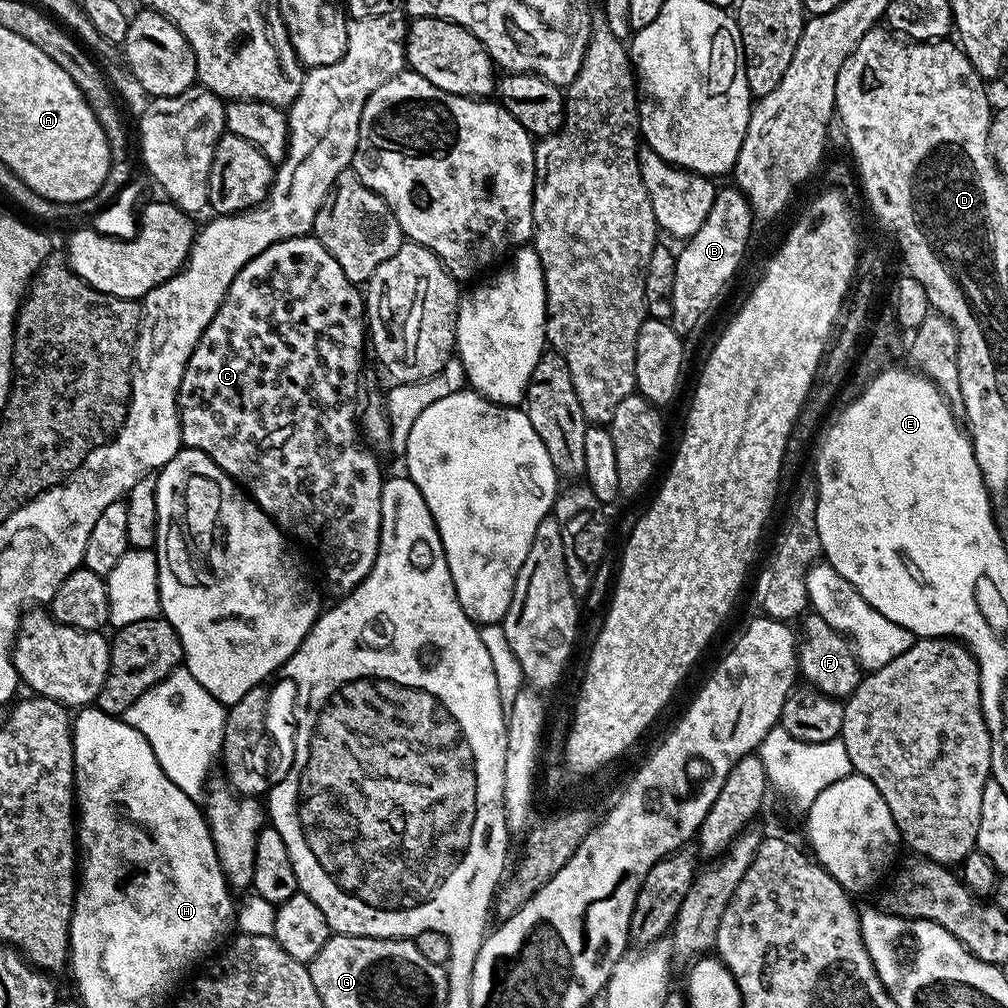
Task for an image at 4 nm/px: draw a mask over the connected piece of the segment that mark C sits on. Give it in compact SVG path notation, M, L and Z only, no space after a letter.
M315 235L295 236L278 242L258 258L254 258L236 275L222 306L214 314L210 326L202 334L190 362L182 374L180 396L176 401L180 407L180 443L185 448L202 450L221 468L230 479L236 481L257 506L293 541L301 540L316 551L324 563L323 587L339 598L353 592L367 578L376 561L380 545L380 523L382 522L382 490L385 477L380 476L377 453L362 439L358 431L358 402L360 396L360 371L364 368L366 352L366 300L361 289L342 274L342 266L334 262L332 255L316 241Z

